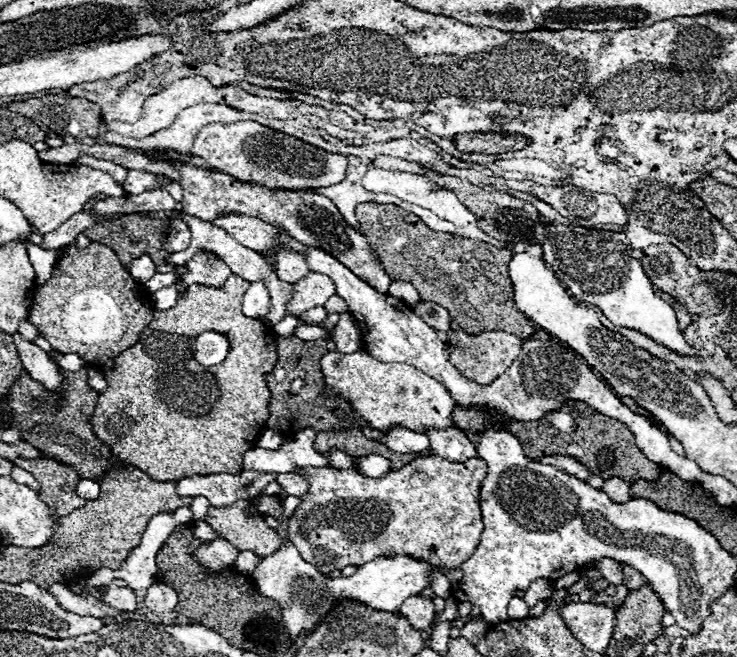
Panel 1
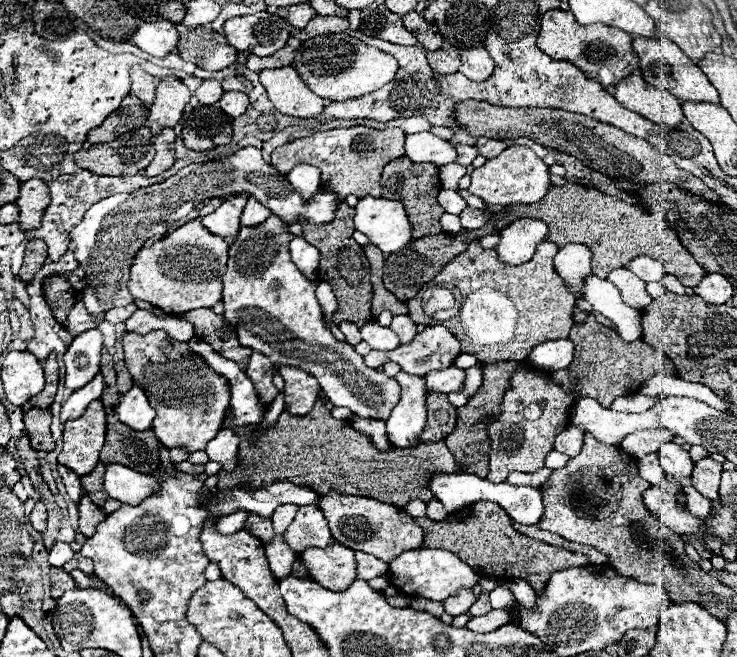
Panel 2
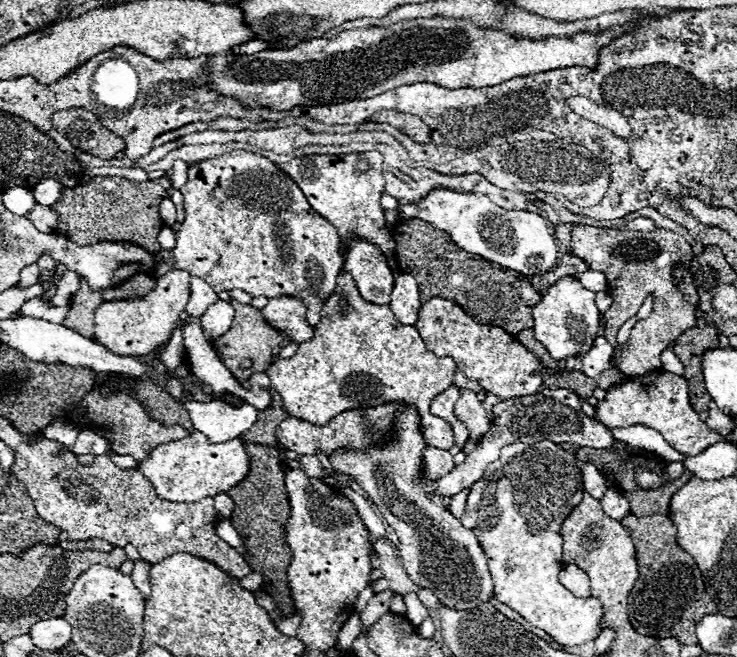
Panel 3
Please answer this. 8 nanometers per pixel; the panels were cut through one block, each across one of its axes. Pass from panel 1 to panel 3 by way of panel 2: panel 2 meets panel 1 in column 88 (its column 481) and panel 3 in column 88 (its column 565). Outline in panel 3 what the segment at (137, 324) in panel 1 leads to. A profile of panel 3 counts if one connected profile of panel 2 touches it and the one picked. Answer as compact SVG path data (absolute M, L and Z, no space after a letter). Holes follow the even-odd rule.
M80 276L80 288L76 296L70 300L68 316L64 318L64 326L78 330L82 336L94 340L94 310L104 304L102 292L92 292L88 288L88 282Z

